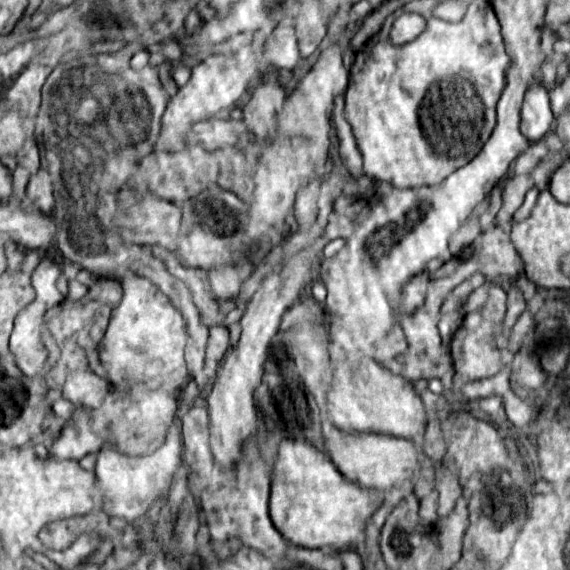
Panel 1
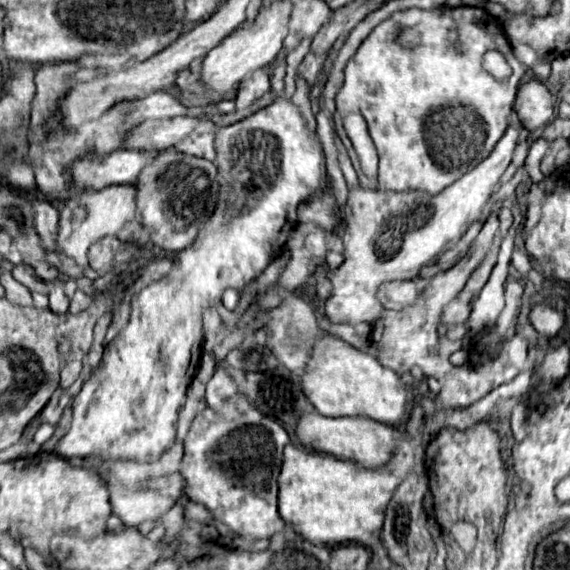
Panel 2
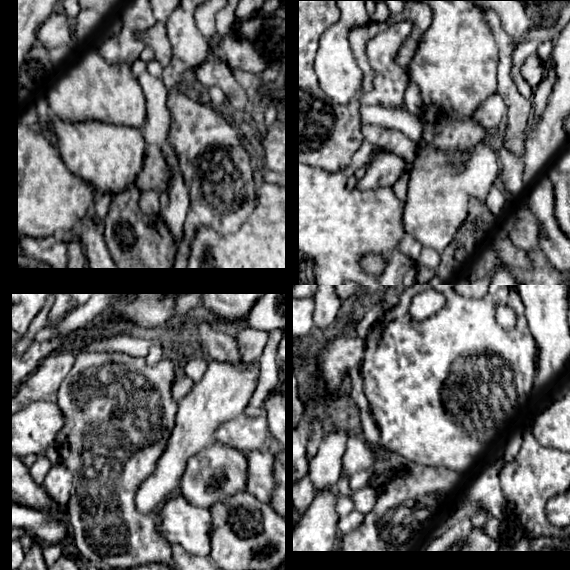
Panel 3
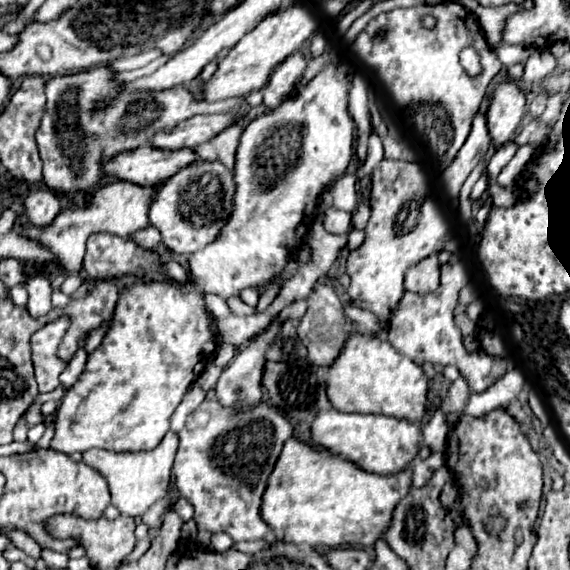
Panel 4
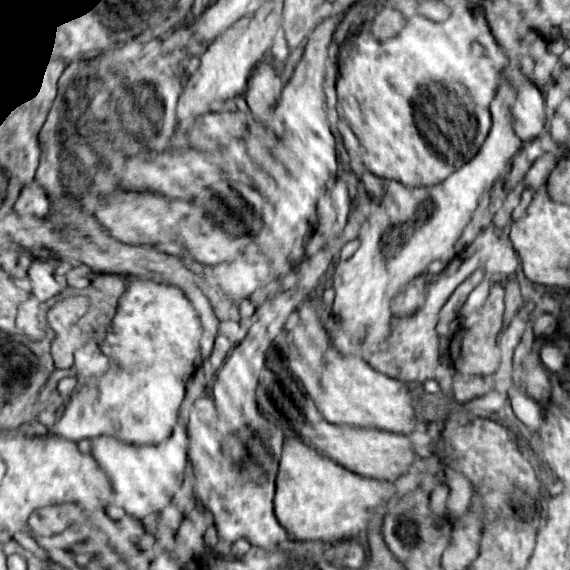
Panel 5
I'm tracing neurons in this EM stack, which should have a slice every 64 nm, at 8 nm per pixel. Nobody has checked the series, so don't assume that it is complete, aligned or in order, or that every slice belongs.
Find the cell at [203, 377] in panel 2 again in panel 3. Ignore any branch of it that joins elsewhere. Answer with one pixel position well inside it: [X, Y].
[533, 71]

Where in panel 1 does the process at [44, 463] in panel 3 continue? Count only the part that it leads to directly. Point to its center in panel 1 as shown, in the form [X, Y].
[21, 178]

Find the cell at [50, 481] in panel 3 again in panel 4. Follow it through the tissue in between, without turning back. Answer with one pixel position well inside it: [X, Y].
[42, 207]

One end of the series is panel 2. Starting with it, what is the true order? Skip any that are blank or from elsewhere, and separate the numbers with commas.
2, 4, 5, 1, 3

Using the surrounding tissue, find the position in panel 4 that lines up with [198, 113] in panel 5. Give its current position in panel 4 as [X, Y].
[200, 113]

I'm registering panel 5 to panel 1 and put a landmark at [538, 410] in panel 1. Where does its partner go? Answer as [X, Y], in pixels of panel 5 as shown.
[545, 407]

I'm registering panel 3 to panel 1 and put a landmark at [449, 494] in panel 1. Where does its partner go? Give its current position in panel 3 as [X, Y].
[170, 181]

